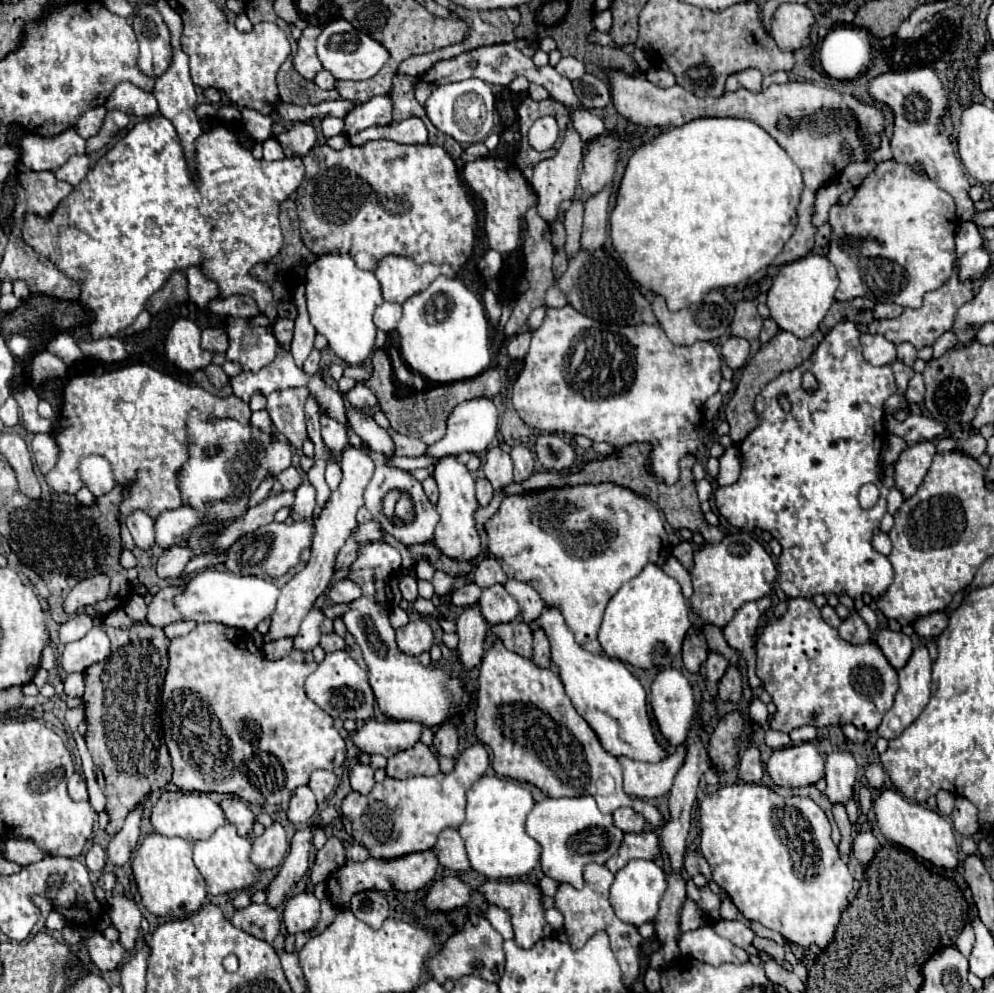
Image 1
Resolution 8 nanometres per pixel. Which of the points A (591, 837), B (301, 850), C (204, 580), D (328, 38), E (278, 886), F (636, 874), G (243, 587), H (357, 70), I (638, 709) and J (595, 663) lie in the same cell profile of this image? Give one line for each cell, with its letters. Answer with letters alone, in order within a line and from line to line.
A
B E
C G
D H
F
I J

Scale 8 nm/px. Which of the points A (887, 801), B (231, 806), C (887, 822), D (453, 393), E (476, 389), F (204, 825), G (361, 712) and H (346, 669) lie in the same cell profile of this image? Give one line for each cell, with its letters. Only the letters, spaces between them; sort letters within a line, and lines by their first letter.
A C
B
D E
F
G H

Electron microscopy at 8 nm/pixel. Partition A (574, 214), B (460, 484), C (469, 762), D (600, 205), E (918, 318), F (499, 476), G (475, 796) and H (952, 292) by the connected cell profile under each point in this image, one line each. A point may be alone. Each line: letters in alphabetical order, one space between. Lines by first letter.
A
B
C
D
E H
F
G

